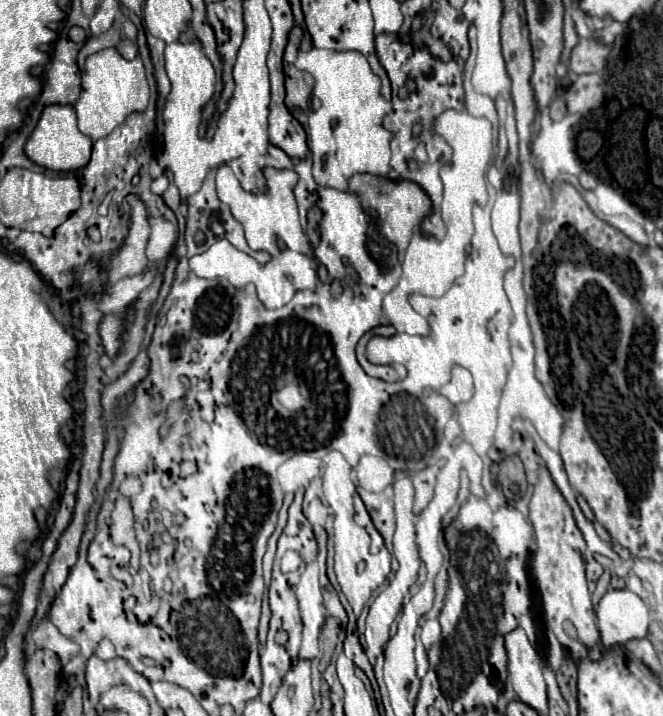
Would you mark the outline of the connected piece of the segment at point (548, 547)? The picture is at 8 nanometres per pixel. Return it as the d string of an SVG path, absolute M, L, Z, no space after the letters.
M545 465L539 467L539 479L533 487L529 501L529 521L533 523L537 551L533 557L533 573L543 597L543 611L549 627L557 635L563 647L569 647L575 659L587 655L587 649L597 645L601 635L595 623L595 611L591 603L591 593L585 579L585 559L581 549L587 549L583 533L579 531L573 511L565 497L559 493Z

